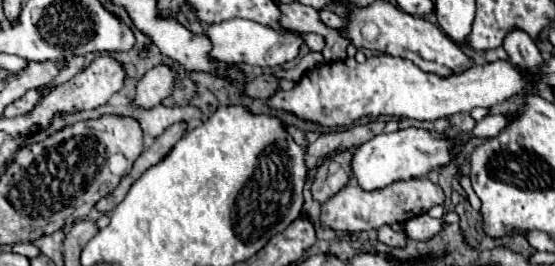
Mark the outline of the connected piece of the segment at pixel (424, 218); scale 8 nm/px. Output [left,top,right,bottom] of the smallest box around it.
[405,211,459,241]

